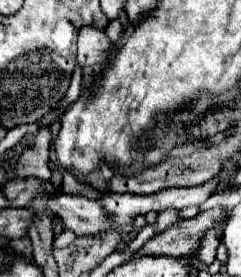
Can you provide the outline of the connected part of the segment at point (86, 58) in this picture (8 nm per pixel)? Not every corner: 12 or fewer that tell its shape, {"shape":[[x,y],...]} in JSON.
{"shape":[[101,27],[79,29],[81,67],[103,63],[111,41]]}

